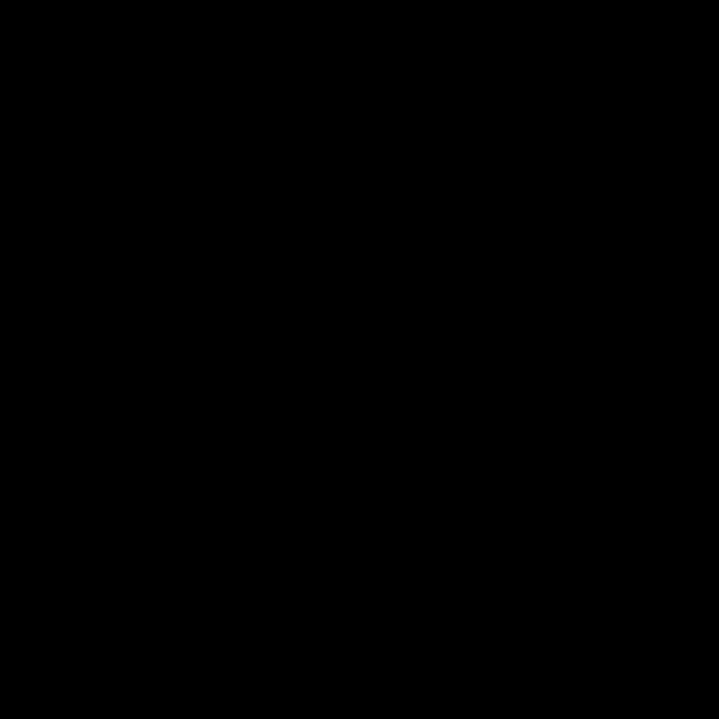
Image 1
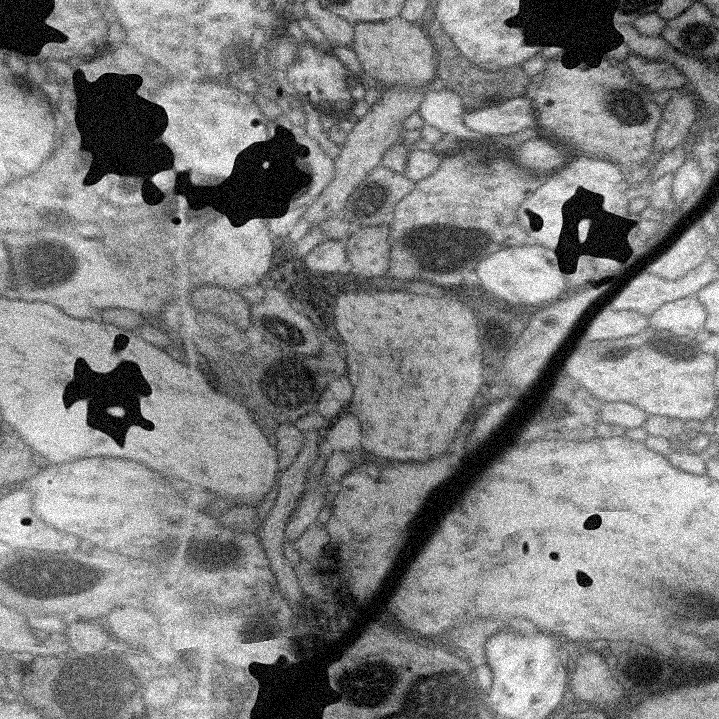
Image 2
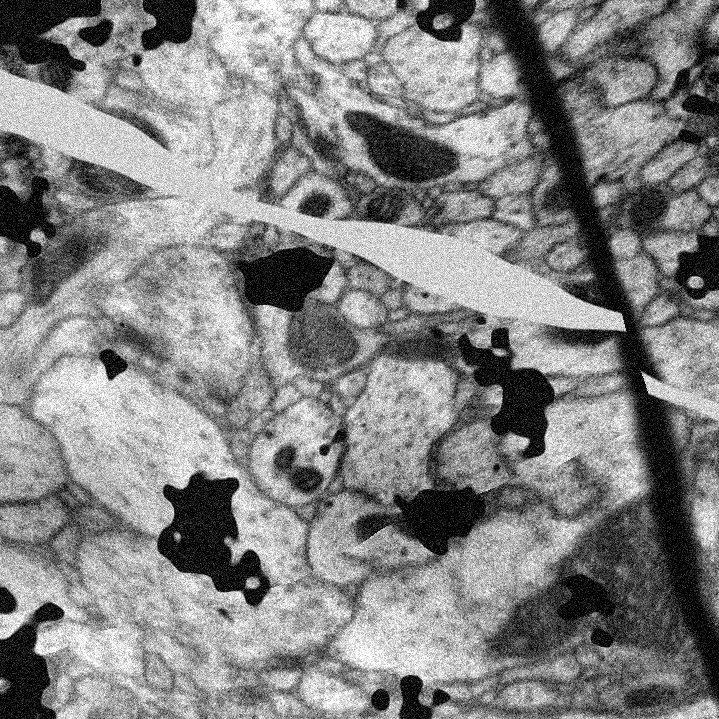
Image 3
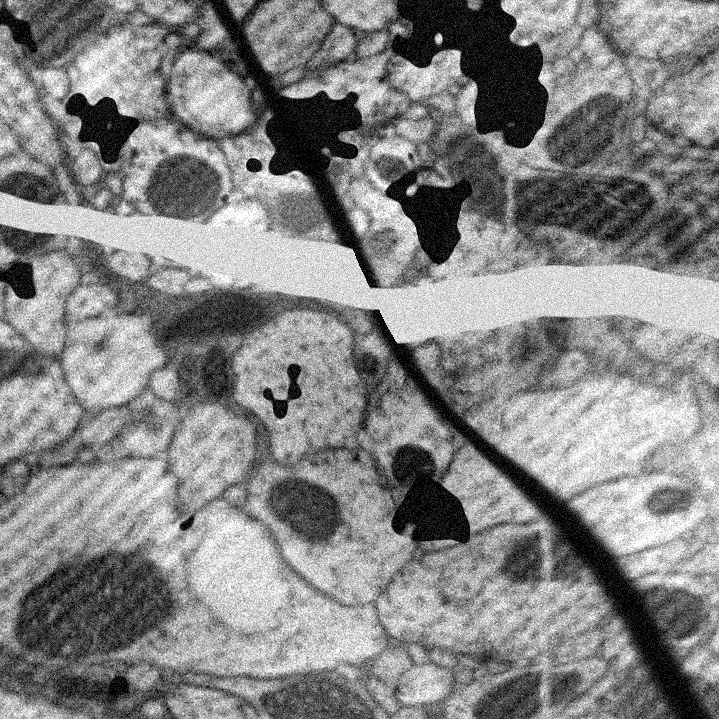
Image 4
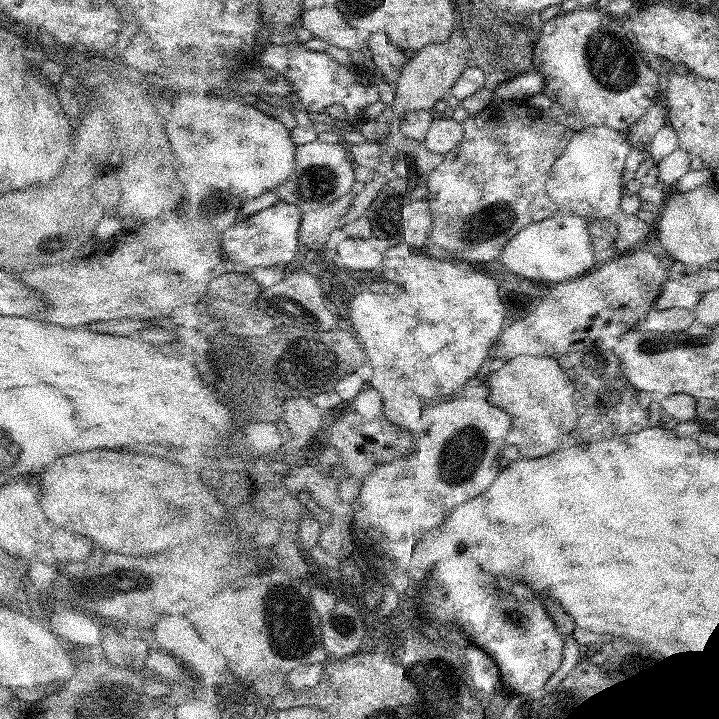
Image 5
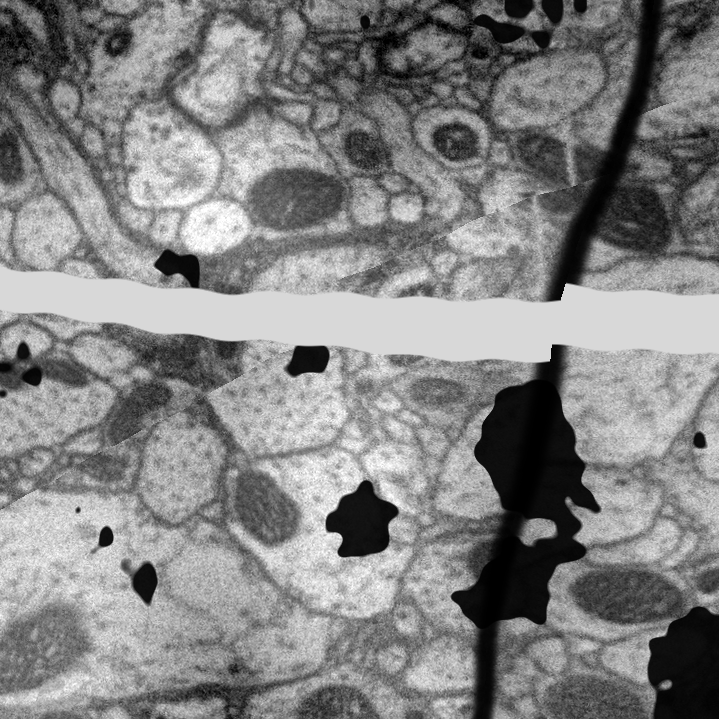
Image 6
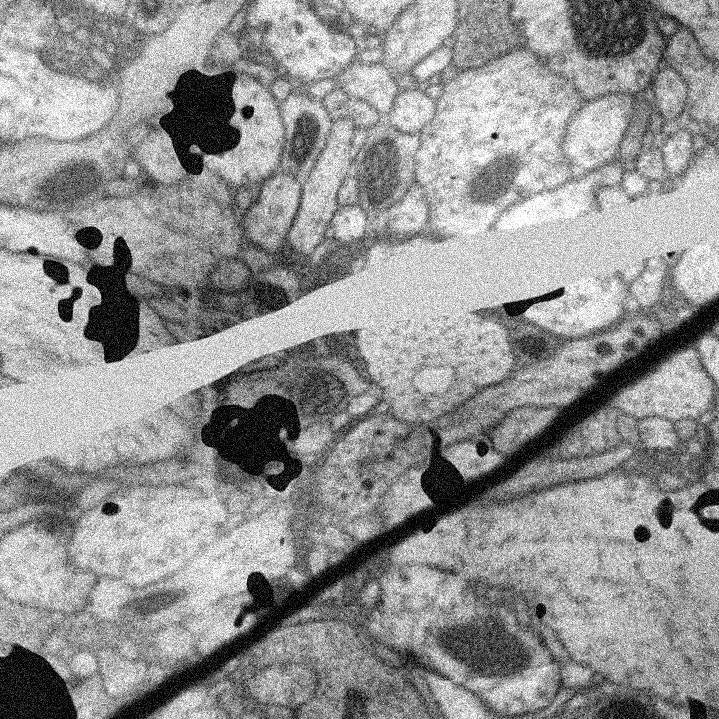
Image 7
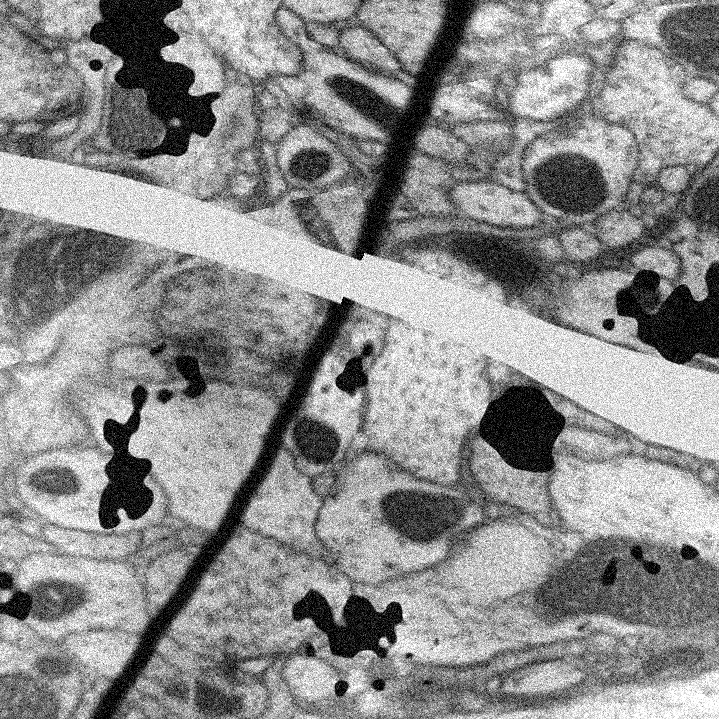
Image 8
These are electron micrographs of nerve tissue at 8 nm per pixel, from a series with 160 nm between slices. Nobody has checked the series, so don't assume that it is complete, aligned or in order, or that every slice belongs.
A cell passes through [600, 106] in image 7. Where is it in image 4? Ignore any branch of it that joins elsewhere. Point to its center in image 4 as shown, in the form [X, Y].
[178, 179]

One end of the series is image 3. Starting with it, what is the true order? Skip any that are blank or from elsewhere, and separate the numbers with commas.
3, 8, 4, 6, 2, 5, 7

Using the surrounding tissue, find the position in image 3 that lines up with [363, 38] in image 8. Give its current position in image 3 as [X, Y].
[380, 72]

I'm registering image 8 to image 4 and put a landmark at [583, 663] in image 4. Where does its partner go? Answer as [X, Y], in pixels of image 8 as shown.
[157, 666]

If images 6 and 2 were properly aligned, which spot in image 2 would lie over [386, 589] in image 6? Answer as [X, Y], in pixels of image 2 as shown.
[317, 589]

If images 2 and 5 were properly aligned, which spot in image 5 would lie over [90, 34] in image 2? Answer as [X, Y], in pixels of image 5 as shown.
[102, 32]

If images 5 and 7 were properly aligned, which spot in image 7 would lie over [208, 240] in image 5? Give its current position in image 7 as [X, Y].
[210, 222]

